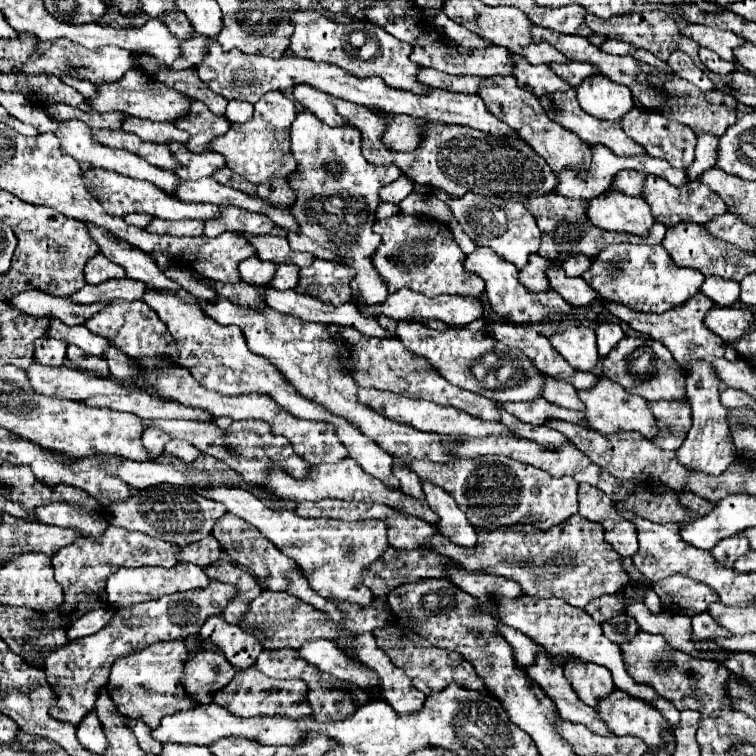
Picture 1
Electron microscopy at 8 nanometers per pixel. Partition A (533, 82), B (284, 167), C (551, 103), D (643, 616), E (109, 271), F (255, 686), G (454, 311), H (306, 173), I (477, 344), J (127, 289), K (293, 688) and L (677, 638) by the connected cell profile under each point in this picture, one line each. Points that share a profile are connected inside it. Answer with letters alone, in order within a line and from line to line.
A
B
C
D L
E
F K
G
H
I
J

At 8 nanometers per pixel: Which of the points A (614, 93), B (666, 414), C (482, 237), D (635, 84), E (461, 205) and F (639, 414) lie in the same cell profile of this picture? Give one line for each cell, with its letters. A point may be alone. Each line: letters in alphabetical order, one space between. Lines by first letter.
A
B
C E
D
F

